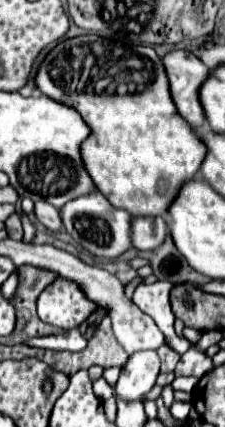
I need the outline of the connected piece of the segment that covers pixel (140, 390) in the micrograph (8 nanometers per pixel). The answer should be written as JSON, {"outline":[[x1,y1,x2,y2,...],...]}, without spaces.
{"outline":[[137,351,121,367,117,395,125,401,141,401,151,391,159,375,159,357,155,351]]}

